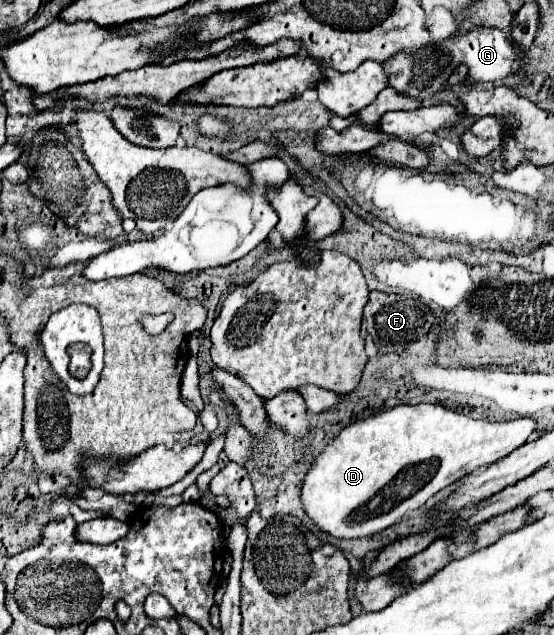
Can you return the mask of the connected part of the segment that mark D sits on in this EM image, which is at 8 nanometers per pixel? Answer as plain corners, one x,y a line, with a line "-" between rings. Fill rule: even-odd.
417,404
417,406
395,406
391,410
373,414
365,420
353,422
345,430
341,430
331,444
319,454
313,462
311,470
303,480
303,510
309,518
317,522
317,526
335,536
335,538
361,538
381,532
393,524
397,524
403,516
423,506
433,494
441,488
457,482
471,470
483,464
493,464
503,456
511,454
515,448
523,446
531,434
537,430
537,422
533,418
517,418
509,422
489,422
489,420
473,420
465,414
457,414
439,404
-
423,464
423,486
415,490
415,494
405,500
387,500
387,494
381,492
397,478
397,474
405,468
417,468

